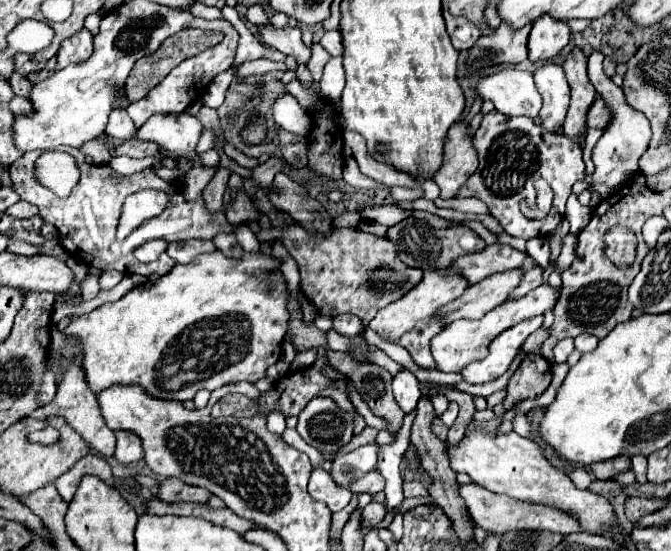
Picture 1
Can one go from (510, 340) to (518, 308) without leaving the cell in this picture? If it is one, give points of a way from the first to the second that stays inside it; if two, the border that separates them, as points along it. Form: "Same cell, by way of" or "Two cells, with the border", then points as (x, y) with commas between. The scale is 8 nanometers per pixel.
Two cells, with the border (491, 344), (507, 329), (521, 324), (521, 321), (537, 316)

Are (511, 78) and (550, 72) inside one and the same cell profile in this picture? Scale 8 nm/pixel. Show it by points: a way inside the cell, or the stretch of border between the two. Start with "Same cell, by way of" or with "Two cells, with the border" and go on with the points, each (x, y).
Two cells, with the border (533, 74), (535, 85), (537, 86), (537, 89), (539, 90), (539, 93), (542, 97), (542, 109), (540, 110), (539, 116)

